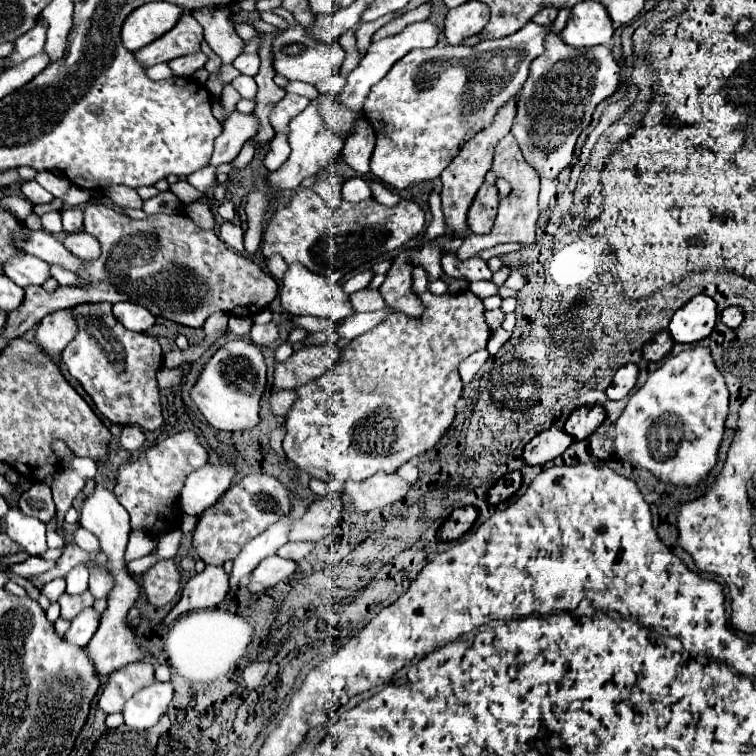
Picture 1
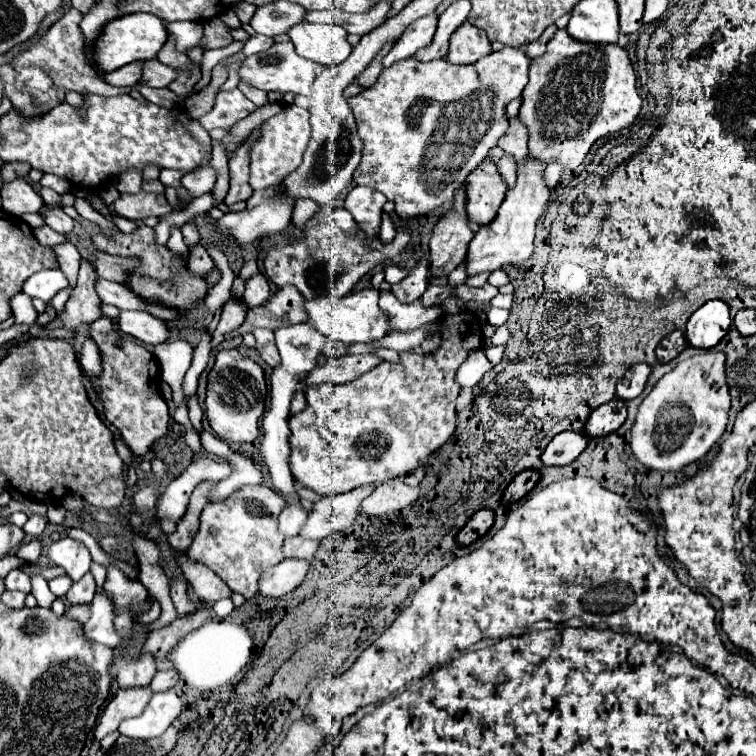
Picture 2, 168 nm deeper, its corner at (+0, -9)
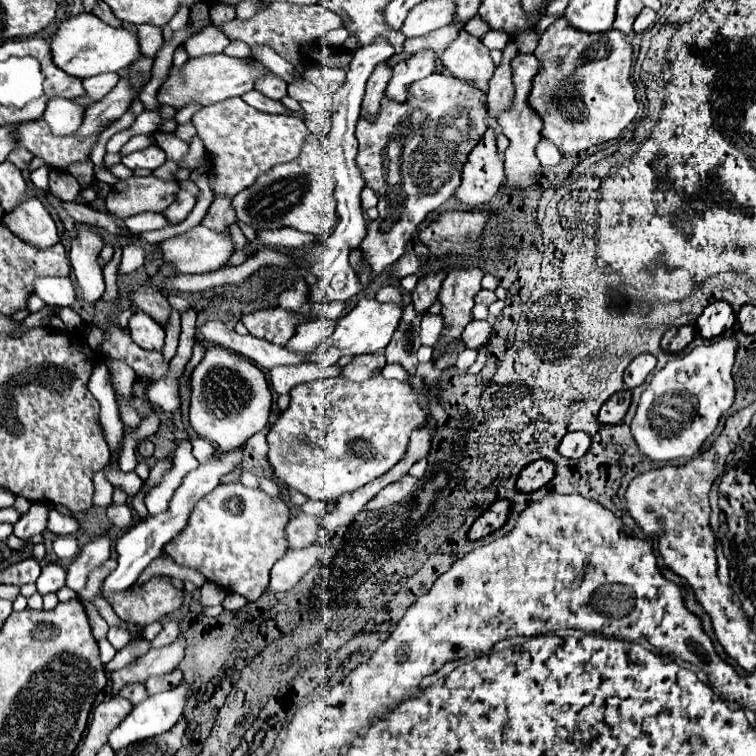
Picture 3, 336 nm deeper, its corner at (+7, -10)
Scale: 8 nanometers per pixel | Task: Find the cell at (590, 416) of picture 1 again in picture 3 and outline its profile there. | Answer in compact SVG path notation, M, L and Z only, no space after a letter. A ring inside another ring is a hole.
M621 390L621 392L615 392L599 410L599 424L603 426L613 426L613 424L619 424L629 408L629 402L631 402L631 392L629 390Z

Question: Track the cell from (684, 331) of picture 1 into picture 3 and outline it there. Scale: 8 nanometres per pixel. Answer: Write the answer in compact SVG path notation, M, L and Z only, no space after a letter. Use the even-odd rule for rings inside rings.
M713 302L695 320L695 330L697 336L705 340L713 340L721 336L725 330L729 330L733 324L735 324L735 314L731 306L727 302Z

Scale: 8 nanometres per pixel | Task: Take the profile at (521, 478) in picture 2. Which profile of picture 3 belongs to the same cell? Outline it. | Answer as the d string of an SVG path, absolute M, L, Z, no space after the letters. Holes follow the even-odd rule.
M537 460L525 466L517 478L517 490L519 492L535 492L549 484L549 480L555 476L555 466L549 460Z

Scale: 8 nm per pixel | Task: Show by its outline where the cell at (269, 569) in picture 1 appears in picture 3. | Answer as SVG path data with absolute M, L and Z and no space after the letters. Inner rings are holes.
M315 542L301 550L287 550L285 556L281 560L277 560L275 566L271 568L269 590L271 592L291 590L305 576L305 572L317 562L321 552L323 552L321 542Z

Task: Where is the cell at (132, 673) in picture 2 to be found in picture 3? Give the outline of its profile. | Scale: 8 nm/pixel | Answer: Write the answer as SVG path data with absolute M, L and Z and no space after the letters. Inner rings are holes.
M129 684L127 688L121 688L121 692L119 692L119 694L121 694L121 696L125 696L125 698L129 698L133 704L139 704L141 700L145 700L145 698L149 696L143 684Z

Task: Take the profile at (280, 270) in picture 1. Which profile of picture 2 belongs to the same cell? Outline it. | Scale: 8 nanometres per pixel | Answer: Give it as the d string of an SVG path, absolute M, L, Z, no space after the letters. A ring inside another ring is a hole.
M282 287L264 305L248 309L244 325L227 333L224 340L242 336L258 327L266 327L266 329L274 331L278 327L296 325L296 323L304 323L304 321L308 321L308 313L304 309L304 299L302 299L300 291L296 291L296 287Z

